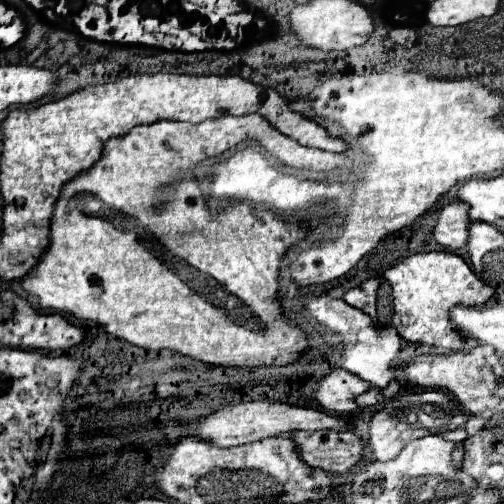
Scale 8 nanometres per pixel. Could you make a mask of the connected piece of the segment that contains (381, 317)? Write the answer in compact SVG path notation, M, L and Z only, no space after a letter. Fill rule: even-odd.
M424 252L412 254L404 262L388 268L384 280L390 284L386 290L366 290L362 300L350 300L350 290L344 302L366 312L376 326L396 328L406 342L432 344L446 350L462 350L464 340L450 324L450 308L454 306L480 306L488 302L494 290L476 278L468 264L452 252Z

